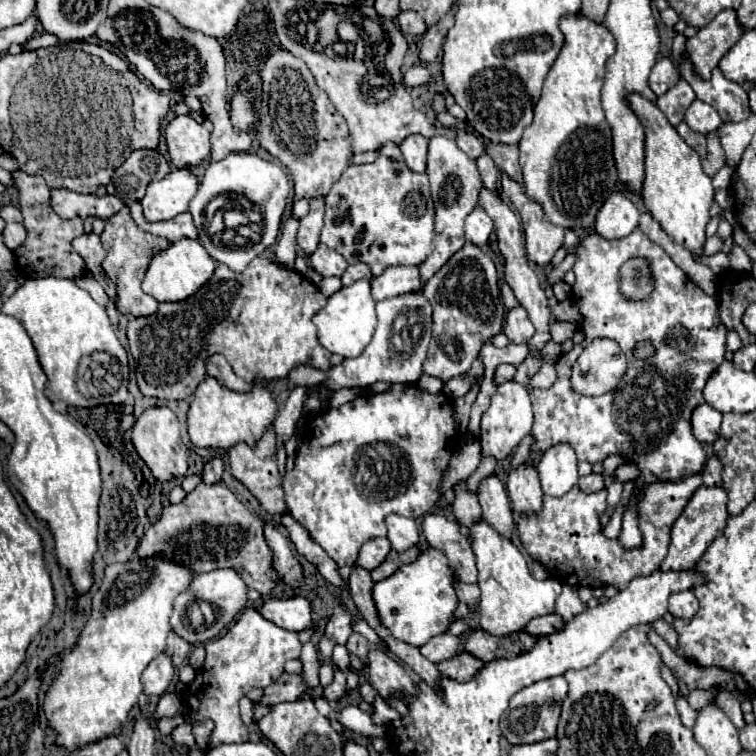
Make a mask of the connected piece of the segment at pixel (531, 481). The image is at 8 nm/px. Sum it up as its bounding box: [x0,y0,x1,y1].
[507,464,543,516]

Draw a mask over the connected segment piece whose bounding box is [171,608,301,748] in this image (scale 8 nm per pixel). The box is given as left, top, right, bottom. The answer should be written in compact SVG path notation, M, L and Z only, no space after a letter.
M245 608L239 620L235 622L235 626L231 626L225 636L207 642L205 650L207 650L205 664L197 672L195 682L189 686L187 720L185 724L173 730L171 734L173 742L185 748L193 748L195 740L193 740L191 728L195 722L205 720L205 718L211 718L215 722L209 748L215 748L219 744L231 744L231 742L247 742L249 730L241 722L237 702L251 688L273 684L283 674L285 662L291 658L299 658L301 642L297 638L297 632L289 632L289 630L275 626L273 622L265 620L255 608Z

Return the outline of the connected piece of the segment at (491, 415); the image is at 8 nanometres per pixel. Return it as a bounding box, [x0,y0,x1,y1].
[481,380,533,460]

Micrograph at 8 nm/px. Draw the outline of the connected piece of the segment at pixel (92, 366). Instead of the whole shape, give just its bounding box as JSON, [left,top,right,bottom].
[3,278,129,408]

